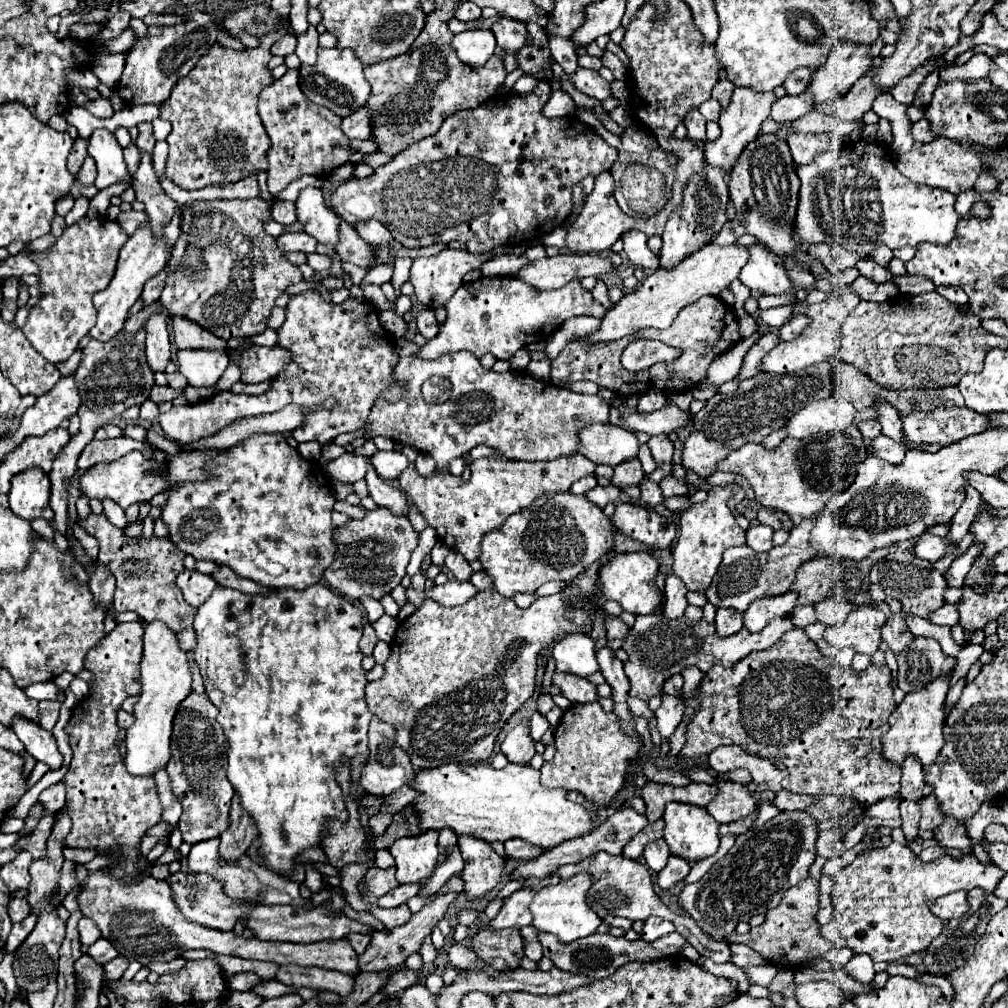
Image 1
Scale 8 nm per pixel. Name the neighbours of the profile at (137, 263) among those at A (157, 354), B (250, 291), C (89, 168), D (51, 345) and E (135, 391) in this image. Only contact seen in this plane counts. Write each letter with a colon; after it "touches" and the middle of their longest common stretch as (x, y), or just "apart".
A: apart
B: touches (178, 235)
C: apart
D: touches (105, 286)
E: touches (113, 336)

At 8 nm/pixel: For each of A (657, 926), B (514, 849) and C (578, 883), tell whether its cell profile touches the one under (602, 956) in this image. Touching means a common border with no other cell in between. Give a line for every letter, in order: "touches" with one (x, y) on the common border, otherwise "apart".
A: touches (656, 939)
B: apart
C: touches (561, 940)

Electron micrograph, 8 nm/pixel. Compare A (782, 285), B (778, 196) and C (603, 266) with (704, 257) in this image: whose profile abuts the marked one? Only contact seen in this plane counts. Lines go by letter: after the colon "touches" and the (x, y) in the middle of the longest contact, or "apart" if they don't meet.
A: touches (745, 263)
B: touches (720, 246)
C: apart

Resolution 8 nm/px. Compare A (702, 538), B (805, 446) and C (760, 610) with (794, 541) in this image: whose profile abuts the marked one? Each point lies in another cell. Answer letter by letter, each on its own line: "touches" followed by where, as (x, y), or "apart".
A: touches (721, 562)
B: touches (805, 517)
C: touches (764, 597)

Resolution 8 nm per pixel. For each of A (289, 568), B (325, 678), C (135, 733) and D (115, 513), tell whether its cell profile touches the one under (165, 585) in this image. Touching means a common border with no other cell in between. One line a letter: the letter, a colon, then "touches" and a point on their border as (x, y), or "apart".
A: touches (176, 547)
B: touches (194, 631)
C: touches (170, 630)
D: touches (111, 522)

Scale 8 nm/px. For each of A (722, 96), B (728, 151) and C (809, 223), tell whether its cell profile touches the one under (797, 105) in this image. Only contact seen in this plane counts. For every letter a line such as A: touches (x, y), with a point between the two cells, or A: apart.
A: apart
B: touches (771, 107)
C: apart

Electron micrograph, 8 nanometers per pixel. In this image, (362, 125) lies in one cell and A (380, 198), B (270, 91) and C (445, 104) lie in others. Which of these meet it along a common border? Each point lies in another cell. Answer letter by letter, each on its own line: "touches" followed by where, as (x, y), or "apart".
A: apart
B: touches (343, 131)
C: touches (368, 120)

